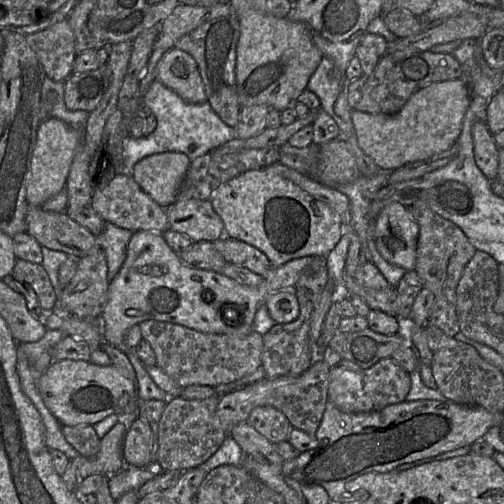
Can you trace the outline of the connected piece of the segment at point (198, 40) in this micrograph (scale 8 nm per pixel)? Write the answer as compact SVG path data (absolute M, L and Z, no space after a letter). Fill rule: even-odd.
M234 14L209 20L180 38L174 48L190 54L197 63L207 101L212 109L230 127L239 121L241 106L236 87L236 46L240 36L240 24Z

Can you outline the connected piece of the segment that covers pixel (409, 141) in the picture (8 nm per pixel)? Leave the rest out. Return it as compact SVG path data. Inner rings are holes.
M465 80L434 82L416 91L395 114L369 114L352 110L352 123L359 147L382 171L428 159L450 149L457 141L471 91Z

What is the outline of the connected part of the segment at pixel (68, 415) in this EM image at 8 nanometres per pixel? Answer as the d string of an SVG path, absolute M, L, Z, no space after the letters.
M54 360L38 377L37 388L47 409L62 425L90 426L111 414L116 414L119 423L130 427L138 418L140 400L136 383L124 376L114 365L98 366L82 360Z

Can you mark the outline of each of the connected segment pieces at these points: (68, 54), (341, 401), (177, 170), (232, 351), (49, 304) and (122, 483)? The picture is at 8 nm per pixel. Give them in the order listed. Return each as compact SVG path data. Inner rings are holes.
M68 19L44 30L26 34L25 38L40 60L47 77L54 82L66 82L73 74L73 62L78 55Z
M391 357L383 358L369 368L361 368L349 360L341 359L330 368L327 399L343 412L362 413L405 401L410 388L409 373Z
M162 152L140 160L131 176L157 204L166 208L176 200L191 160L182 152Z
M157 320L140 323L142 339L152 347L156 365L182 388L192 385L216 387L250 375L262 366L263 335L252 331L244 337L207 334Z
M17 258L12 275L16 280L27 283L33 288L40 306L45 312L50 312L56 308L57 292L41 264Z
M124 463L118 472L108 477L111 496L116 501L129 491L137 491L160 473L161 471L154 466L136 467Z

